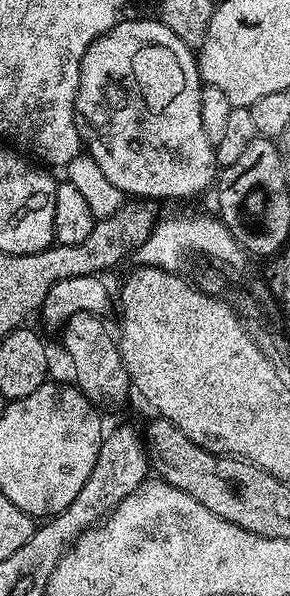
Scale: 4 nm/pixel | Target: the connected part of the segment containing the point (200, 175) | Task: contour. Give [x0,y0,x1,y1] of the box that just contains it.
[75,18,217,201]

